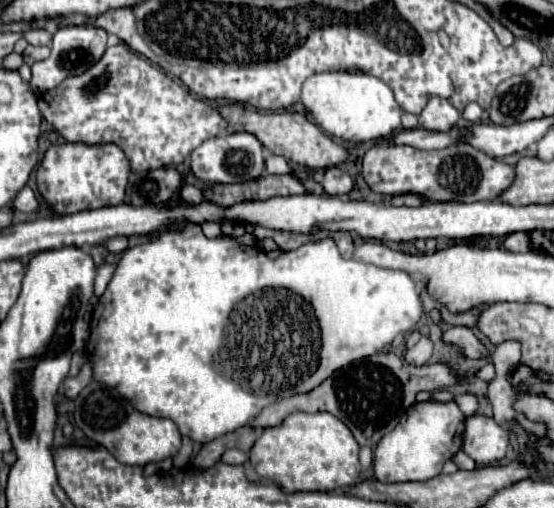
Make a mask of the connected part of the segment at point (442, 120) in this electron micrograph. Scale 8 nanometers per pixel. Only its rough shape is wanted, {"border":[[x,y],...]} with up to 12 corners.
{"border":[[430,98],[418,120],[422,128],[446,132],[462,122],[444,98]]}

